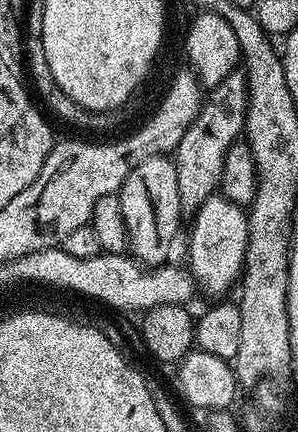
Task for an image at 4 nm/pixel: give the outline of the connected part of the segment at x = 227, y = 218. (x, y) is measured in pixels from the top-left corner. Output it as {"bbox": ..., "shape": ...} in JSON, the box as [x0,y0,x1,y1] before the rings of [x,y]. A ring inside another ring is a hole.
{"bbox":[187,196,248,296],"shape":[[[224,196],[209,198],[192,215],[193,227],[189,230],[189,262],[187,269],[196,285],[209,294],[225,296],[229,285],[242,277],[245,253],[248,248],[248,213]]]}

